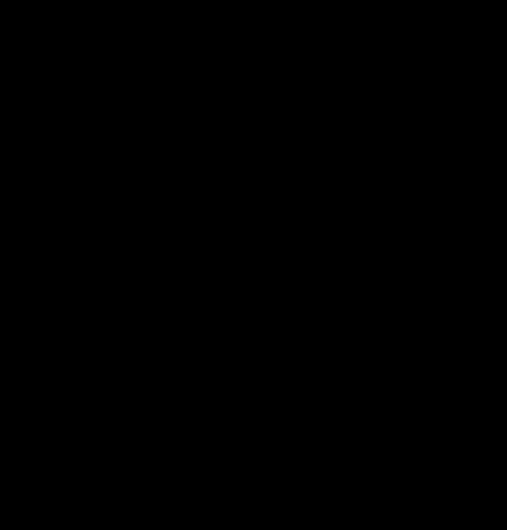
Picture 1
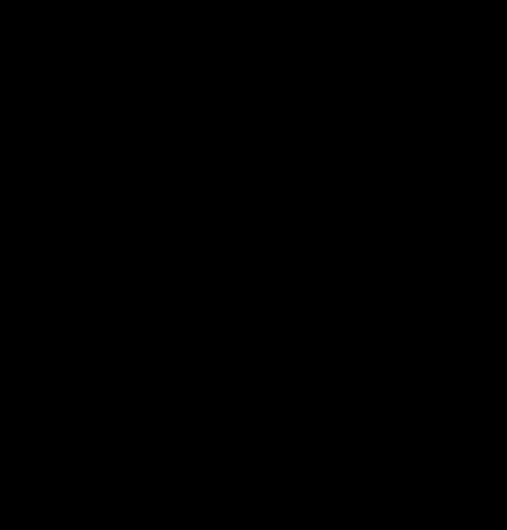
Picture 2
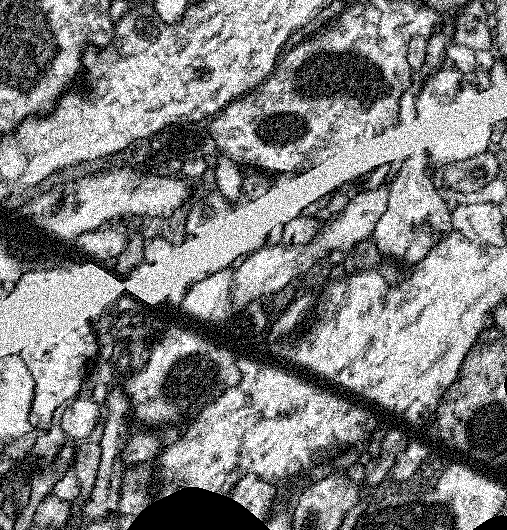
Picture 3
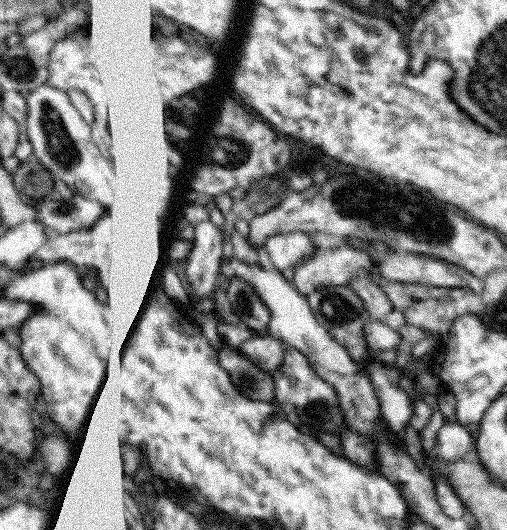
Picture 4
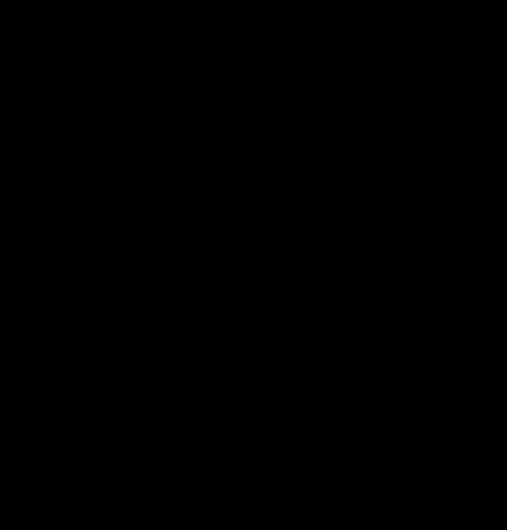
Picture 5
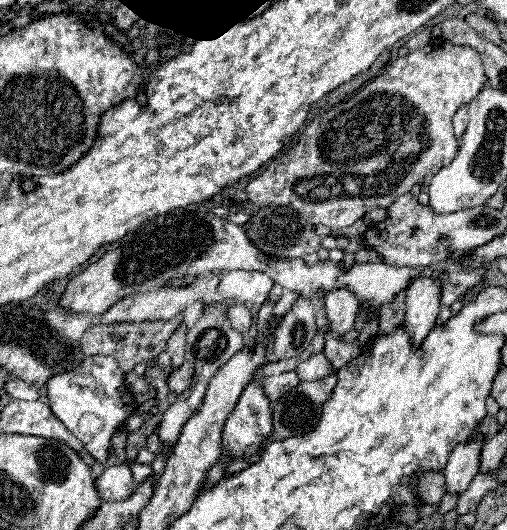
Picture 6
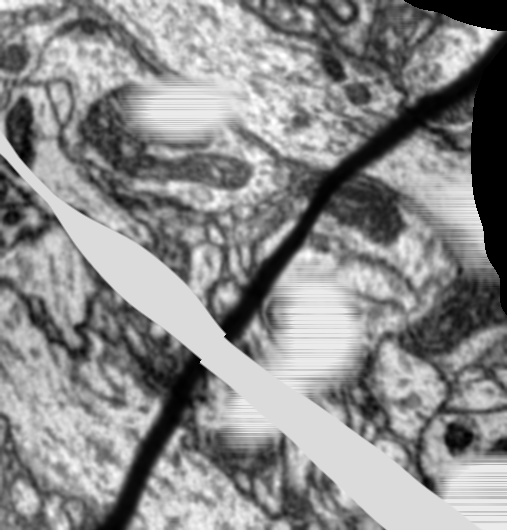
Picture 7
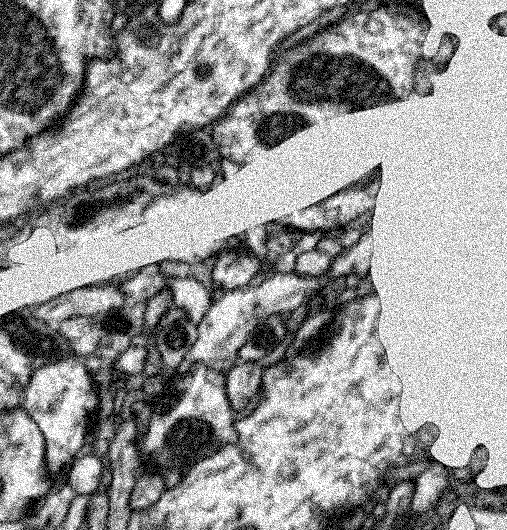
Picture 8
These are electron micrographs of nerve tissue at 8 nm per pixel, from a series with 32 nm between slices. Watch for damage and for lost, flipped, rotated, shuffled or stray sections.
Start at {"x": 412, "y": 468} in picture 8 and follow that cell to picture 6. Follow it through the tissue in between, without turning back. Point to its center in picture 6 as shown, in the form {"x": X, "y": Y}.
{"x": 430, "y": 487}

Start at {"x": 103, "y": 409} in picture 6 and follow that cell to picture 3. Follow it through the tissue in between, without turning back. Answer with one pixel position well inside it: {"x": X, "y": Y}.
{"x": 60, "y": 351}

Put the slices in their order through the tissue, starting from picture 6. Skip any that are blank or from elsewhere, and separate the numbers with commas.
6, 4, 7, 8, 3

